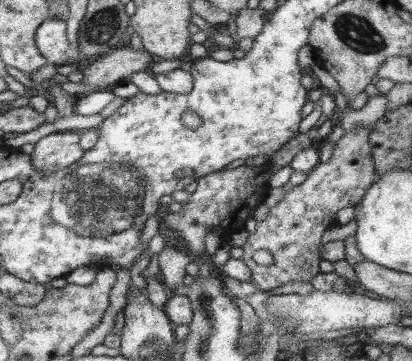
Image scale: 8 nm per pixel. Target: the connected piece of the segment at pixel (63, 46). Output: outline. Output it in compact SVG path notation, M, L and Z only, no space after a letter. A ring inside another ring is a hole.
M44 20L34 34L34 42L38 52L48 60L48 64L64 66L70 64L72 58L68 58L70 40L66 34L66 22L62 20Z

